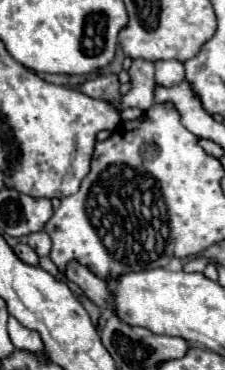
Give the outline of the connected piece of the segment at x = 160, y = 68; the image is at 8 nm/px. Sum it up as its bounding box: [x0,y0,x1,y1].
[155,60,185,86]

